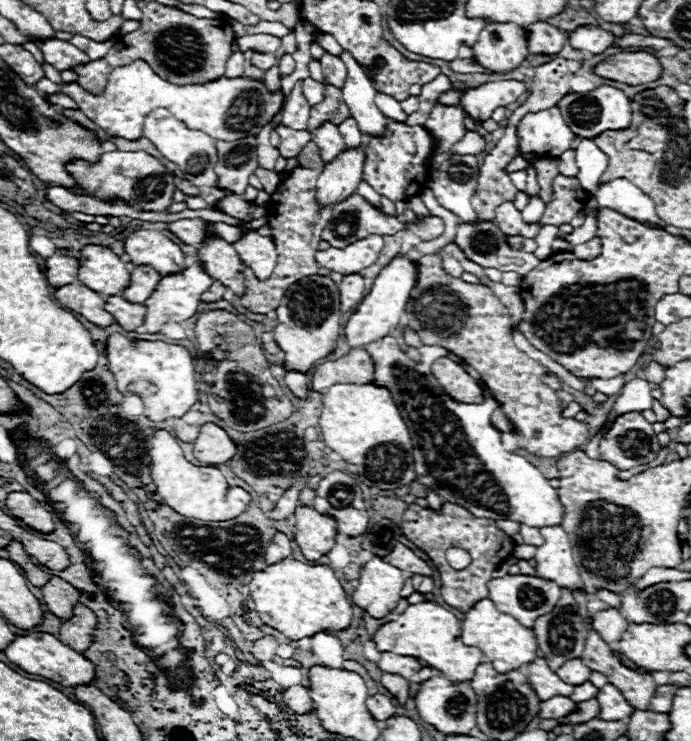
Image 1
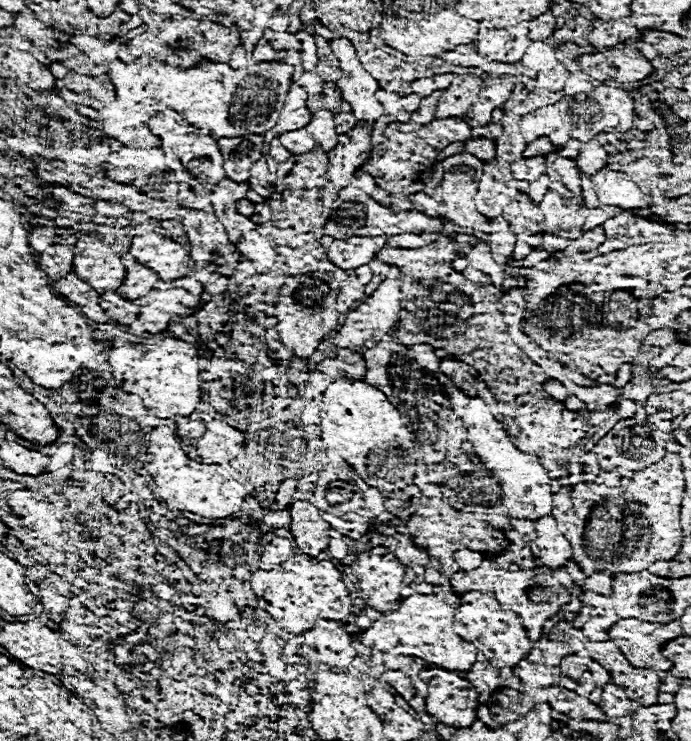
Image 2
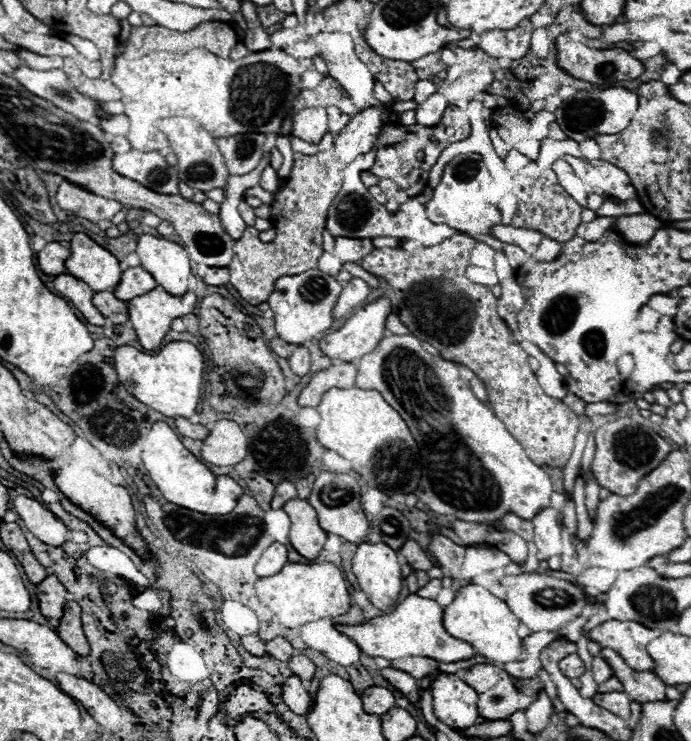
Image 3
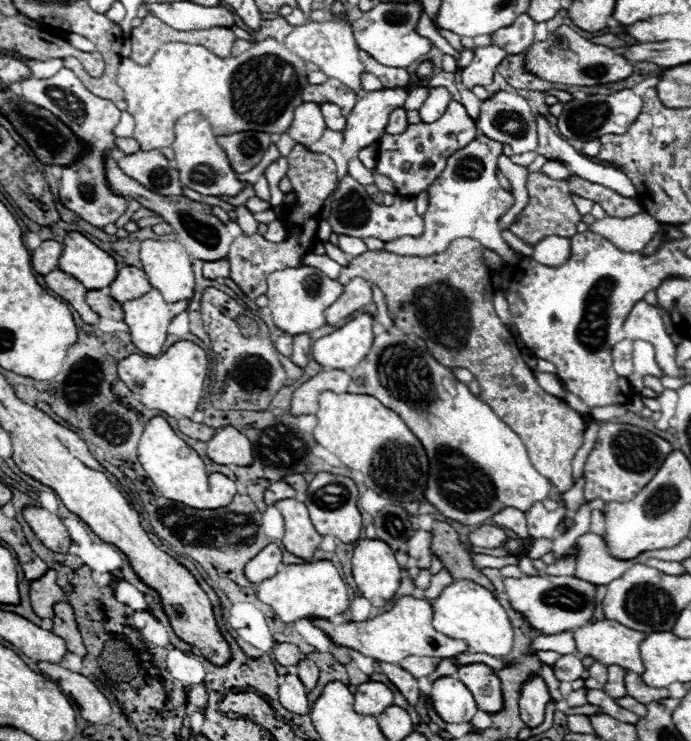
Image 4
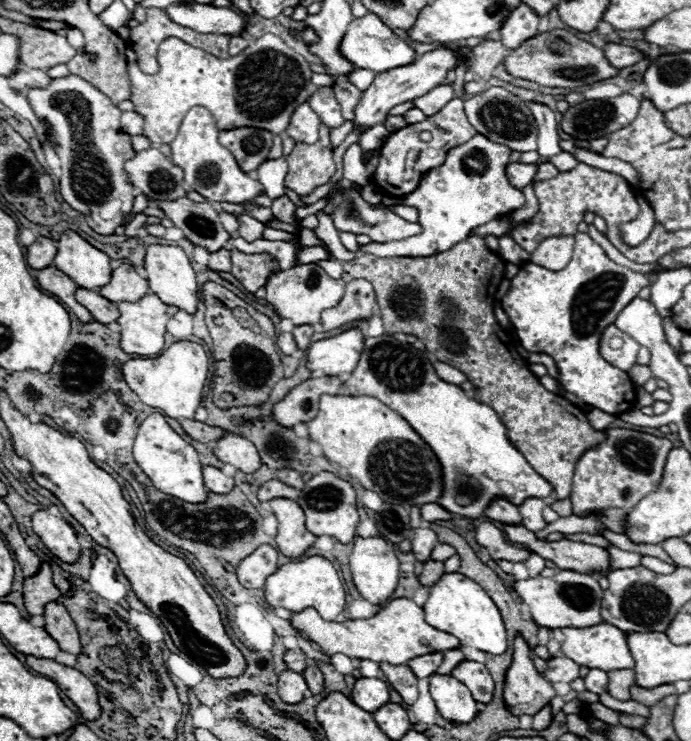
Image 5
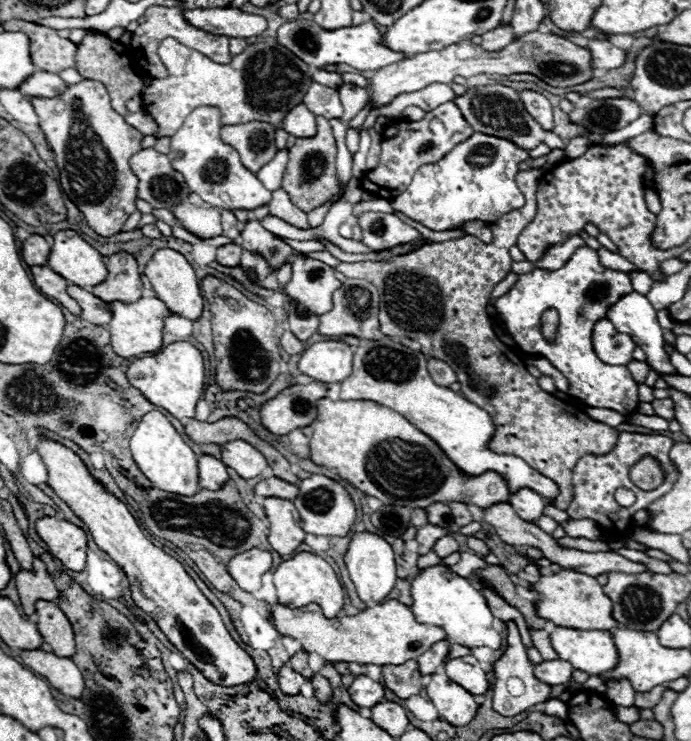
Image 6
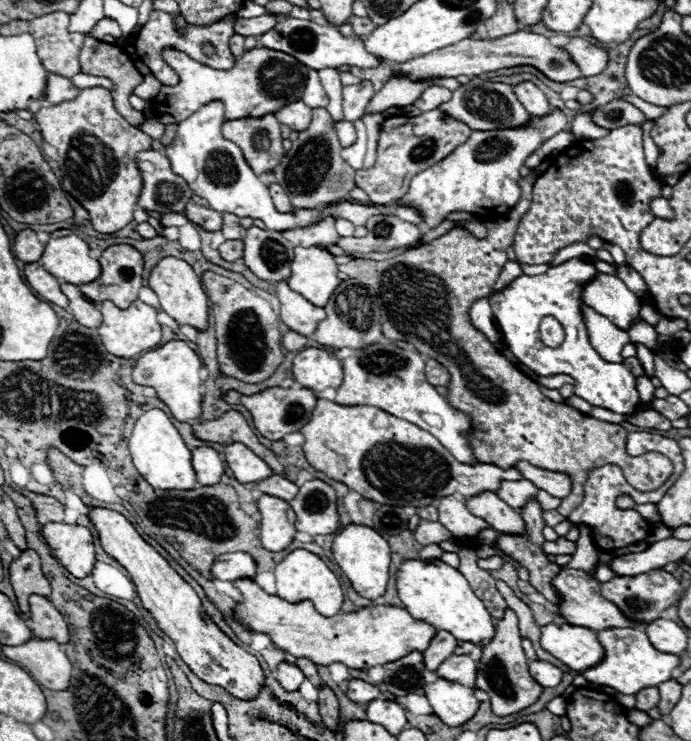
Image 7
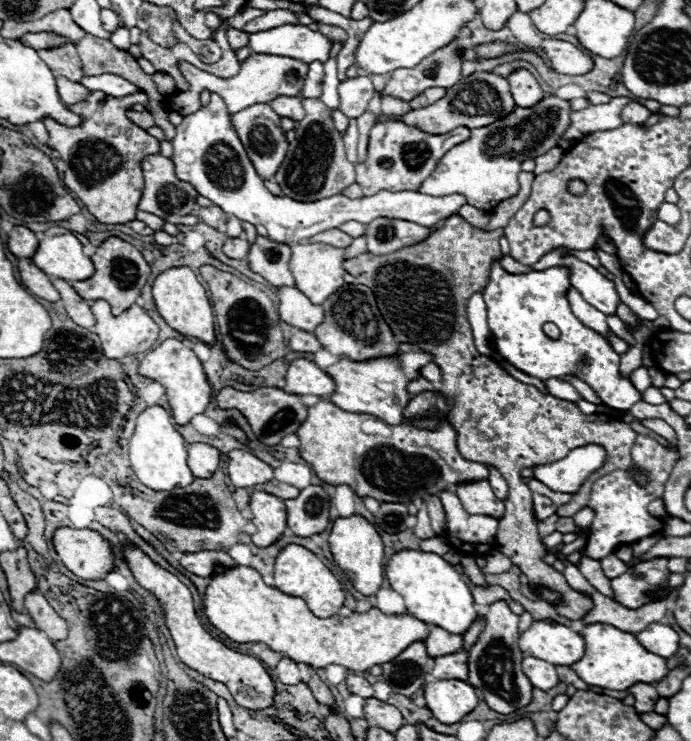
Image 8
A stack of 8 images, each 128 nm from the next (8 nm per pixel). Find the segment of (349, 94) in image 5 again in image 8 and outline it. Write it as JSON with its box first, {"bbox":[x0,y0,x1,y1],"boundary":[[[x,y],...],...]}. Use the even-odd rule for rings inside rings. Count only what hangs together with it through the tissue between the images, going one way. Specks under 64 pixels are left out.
{"bbox":[338,76,374,118],"boundary":[[[368,76],[348,78],[338,84],[338,96],[340,96],[340,110],[348,118],[358,118],[366,112],[370,98],[374,96],[374,84]]]}

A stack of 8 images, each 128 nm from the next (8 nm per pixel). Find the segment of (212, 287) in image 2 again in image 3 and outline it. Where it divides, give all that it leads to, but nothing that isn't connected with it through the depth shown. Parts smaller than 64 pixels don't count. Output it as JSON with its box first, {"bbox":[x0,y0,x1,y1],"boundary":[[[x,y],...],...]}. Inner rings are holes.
{"bbox":[204,268,228,286],"boundary":[[[208,268],[204,274],[204,282],[212,286],[224,286],[228,282],[228,268]]]}

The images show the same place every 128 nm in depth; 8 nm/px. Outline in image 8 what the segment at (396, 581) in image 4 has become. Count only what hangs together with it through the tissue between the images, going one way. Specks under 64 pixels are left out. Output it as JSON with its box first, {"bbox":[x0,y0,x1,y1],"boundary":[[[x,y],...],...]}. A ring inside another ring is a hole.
{"bbox":[328,514,384,596],"boundary":[[[358,514],[348,518],[336,518],[332,522],[328,544],[334,556],[334,562],[348,576],[352,586],[364,596],[374,596],[380,590],[380,584],[384,582],[384,544],[376,528]]]}

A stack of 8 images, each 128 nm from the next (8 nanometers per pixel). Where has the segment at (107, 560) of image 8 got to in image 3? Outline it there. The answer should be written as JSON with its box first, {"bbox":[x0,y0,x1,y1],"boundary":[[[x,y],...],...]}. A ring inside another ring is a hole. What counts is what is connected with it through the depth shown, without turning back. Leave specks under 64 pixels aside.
{"bbox":[14,496,68,546],"boundary":[[[18,496],[14,500],[14,508],[20,514],[24,526],[44,544],[48,546],[62,546],[66,542],[68,528],[62,524],[48,508],[44,508],[38,500]]]}

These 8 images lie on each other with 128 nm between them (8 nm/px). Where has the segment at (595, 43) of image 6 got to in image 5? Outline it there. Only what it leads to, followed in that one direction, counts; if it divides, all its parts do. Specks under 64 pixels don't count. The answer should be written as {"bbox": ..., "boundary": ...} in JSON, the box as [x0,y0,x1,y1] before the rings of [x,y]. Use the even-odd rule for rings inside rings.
{"bbox":[602,42,642,68],"boundary":[[[606,42],[602,52],[608,56],[608,62],[616,68],[626,68],[636,64],[638,60],[642,60],[642,54],[630,46],[622,46],[622,44],[614,44],[614,42]]]}

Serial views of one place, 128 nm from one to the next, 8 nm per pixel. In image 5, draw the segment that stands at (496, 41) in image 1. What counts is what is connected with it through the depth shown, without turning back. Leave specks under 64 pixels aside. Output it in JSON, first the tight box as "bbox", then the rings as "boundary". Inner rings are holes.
{"bbox":[500,2,540,50],"boundary":[[[522,2],[518,8],[514,8],[512,16],[508,16],[508,20],[500,28],[502,44],[510,50],[518,48],[524,40],[538,34],[538,22],[540,16],[528,4]]]}

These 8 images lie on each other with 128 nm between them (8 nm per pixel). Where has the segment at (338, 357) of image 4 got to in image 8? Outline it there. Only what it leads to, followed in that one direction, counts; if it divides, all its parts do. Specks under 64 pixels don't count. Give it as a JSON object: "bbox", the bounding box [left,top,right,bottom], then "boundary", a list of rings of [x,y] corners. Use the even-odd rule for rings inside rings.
{"bbox":[284,358,334,398],"boundary":[[[300,358],[300,360],[294,360],[294,362],[288,366],[284,392],[298,394],[298,396],[312,394],[312,396],[328,398],[328,396],[334,392],[334,382],[332,382],[332,378],[330,378],[324,370],[320,370],[312,360]]]}

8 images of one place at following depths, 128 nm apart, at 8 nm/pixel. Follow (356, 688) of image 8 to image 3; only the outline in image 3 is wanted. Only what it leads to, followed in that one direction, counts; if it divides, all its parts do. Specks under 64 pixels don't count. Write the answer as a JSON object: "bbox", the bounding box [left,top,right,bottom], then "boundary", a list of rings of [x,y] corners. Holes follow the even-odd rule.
{"bbox":[362,686,396,716],"boundary":[[[370,686],[366,688],[362,694],[362,706],[364,706],[364,712],[368,714],[376,714],[376,716],[382,716],[386,714],[390,708],[396,706],[394,702],[394,694],[382,686]]]}

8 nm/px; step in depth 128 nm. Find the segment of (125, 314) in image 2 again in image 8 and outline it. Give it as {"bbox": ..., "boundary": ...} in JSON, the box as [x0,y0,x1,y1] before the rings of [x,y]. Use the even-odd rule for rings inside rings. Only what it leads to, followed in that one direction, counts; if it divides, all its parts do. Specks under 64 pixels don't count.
{"bbox":[52,278,96,328],"boundary":[[[52,278],[52,286],[60,292],[60,304],[64,306],[66,314],[68,314],[78,326],[82,326],[82,328],[92,328],[92,326],[96,324],[94,314],[92,314],[92,310],[90,310],[90,302],[84,300],[82,296],[78,296],[76,290],[74,290],[68,282],[64,282],[64,280],[60,280],[60,278]]]}

